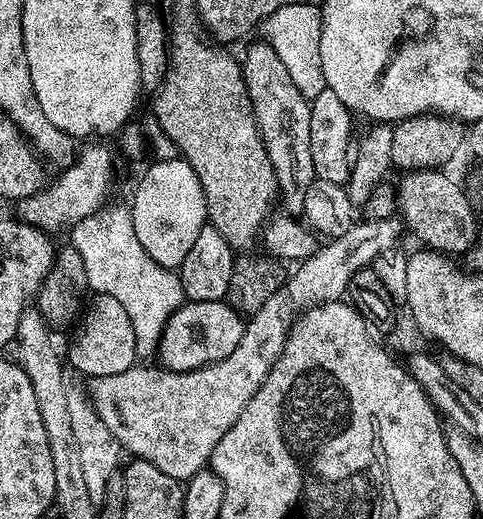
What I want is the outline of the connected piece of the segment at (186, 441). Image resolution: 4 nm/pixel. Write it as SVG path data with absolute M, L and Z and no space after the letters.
M396 216L378 221L361 219L351 227L351 231L347 231L347 235L326 240L317 253L302 260L288 278L288 288L301 289L301 297L286 292L285 301L281 301L284 298L281 293L271 295L271 299L267 299L267 303L263 303L263 307L244 322L245 330L238 347L225 359L186 373L175 373L164 367L134 367L117 375L88 378L89 400L99 419L107 423L107 431L115 435L126 454L133 453L129 455L155 463L155 467L159 467L163 475L171 475L171 479L188 482L190 477L209 465L215 443L227 435L243 407L247 407L263 379L267 379L289 338L295 320L293 309L342 300L348 294L353 276L360 269L370 268L377 257L394 248L401 231L403 233L403 225Z

